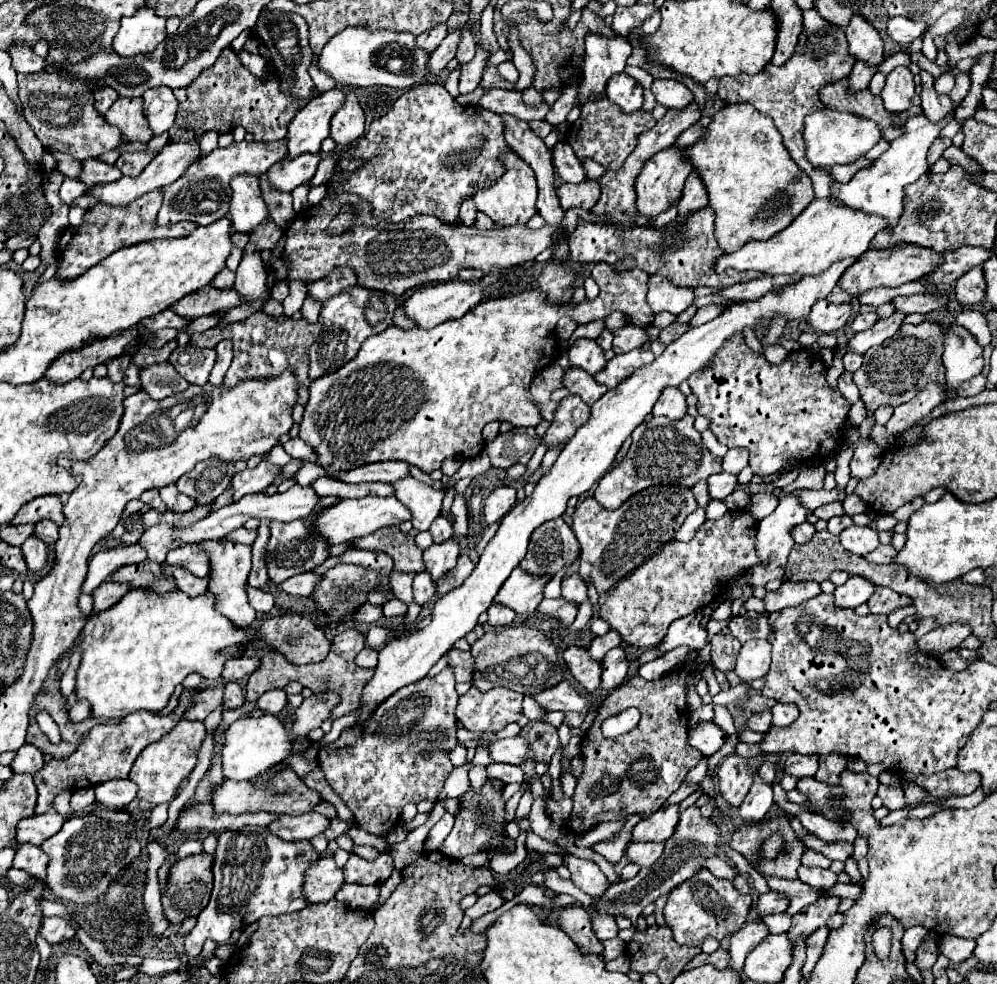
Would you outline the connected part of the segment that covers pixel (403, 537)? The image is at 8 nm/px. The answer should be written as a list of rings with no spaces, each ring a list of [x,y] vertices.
[[[398,525],[382,527],[372,535],[354,539],[352,549],[366,549],[366,551],[382,551],[394,559],[396,573],[418,573],[424,571],[422,565],[422,549],[416,547],[412,535],[402,533]]]

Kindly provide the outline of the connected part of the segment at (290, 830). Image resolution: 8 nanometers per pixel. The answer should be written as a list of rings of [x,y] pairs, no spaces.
[[[310,811],[300,817],[278,815],[276,823],[268,825],[268,831],[286,841],[302,841],[302,839],[312,839],[314,835],[320,835],[326,827],[328,827],[328,819],[316,811]]]

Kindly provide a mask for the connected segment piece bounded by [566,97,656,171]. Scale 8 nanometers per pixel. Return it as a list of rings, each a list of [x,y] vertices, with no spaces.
[[[602,97],[598,101],[588,101],[582,105],[582,115],[578,117],[576,123],[570,125],[566,141],[574,149],[576,157],[590,157],[590,159],[598,161],[604,169],[618,171],[624,165],[626,157],[634,151],[634,147],[638,143],[638,135],[642,131],[648,131],[654,123],[656,123],[656,119],[652,117],[650,111],[638,109],[638,111],[626,115],[620,111],[620,107],[616,107],[612,101]]]

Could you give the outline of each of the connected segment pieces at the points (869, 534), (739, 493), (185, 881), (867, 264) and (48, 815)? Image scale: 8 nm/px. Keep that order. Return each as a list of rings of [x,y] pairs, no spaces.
[[[858,525],[844,529],[840,533],[840,543],[846,551],[850,551],[854,555],[866,555],[880,545],[878,533],[874,527],[858,527]]]
[[[736,490],[728,495],[728,497],[723,500],[723,502],[728,510],[736,511],[745,509],[748,506],[750,502],[750,496],[742,490]]]
[[[200,853],[200,855],[188,855],[174,863],[168,873],[166,891],[162,893],[162,907],[164,917],[170,925],[178,925],[188,917],[198,917],[200,911],[208,905],[212,891],[212,855]]]
[[[898,245],[896,249],[886,251],[866,251],[852,267],[844,271],[844,275],[838,281],[838,287],[846,291],[852,297],[858,297],[860,293],[866,293],[876,287],[898,287],[908,281],[916,281],[924,275],[928,275],[936,265],[940,263],[940,255],[936,251],[928,251],[920,245]]]
[[[46,811],[44,815],[32,815],[28,819],[22,819],[16,829],[16,841],[18,843],[32,843],[42,845],[48,837],[56,835],[64,823],[64,817],[60,813]]]

